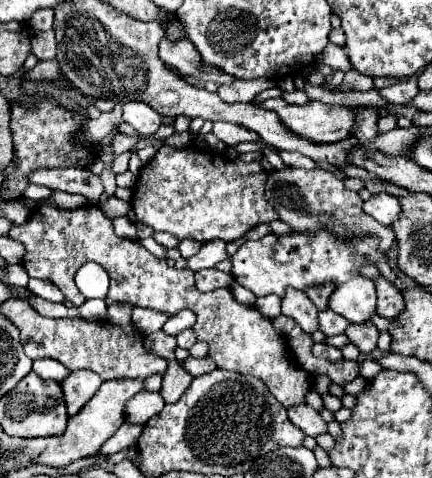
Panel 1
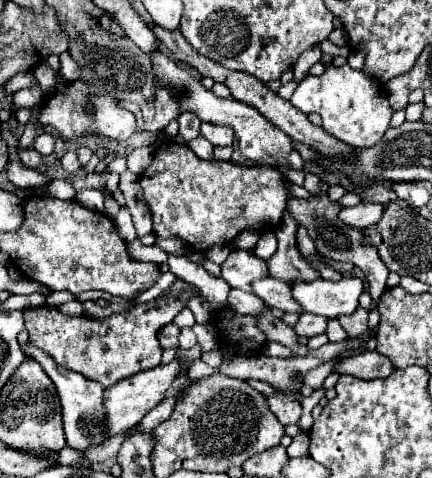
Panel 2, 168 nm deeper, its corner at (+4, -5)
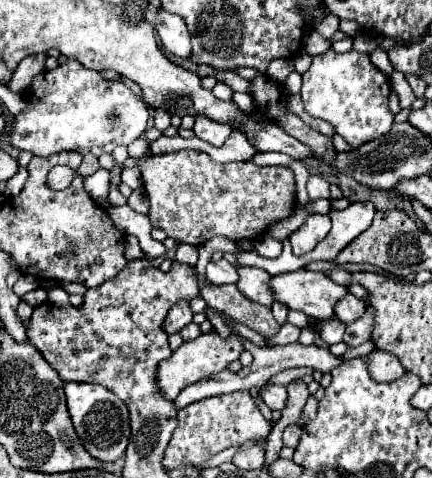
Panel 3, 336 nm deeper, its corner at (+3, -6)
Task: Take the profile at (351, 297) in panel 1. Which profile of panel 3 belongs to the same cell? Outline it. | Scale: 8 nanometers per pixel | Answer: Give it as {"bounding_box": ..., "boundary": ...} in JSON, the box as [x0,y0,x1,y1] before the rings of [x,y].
{"bounding_box":[270,269,348,321],"boundary":[[[306,269],[274,275],[270,279],[270,289],[274,301],[320,321],[332,319],[334,305],[348,293],[344,285],[334,283],[324,273],[312,273]]]}

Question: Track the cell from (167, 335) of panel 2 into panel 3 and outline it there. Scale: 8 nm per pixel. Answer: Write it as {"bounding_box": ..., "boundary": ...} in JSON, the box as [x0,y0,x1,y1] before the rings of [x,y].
{"bounding_box":[164,301,192,335],"boundary":[[[180,301],[176,303],[170,311],[168,311],[168,317],[164,321],[164,331],[168,335],[180,331],[184,325],[188,325],[192,321],[192,309],[190,309],[190,301]]]}

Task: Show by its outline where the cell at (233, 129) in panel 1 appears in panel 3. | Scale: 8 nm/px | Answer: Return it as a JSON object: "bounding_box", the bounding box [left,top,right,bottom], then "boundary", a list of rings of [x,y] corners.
{"bounding_box":[192,115,232,147],"boundary":[[[198,115],[196,117],[196,123],[192,127],[194,135],[206,143],[212,143],[214,147],[222,147],[224,141],[228,139],[228,135],[232,133],[232,129],[224,123],[216,123],[204,115]]]}

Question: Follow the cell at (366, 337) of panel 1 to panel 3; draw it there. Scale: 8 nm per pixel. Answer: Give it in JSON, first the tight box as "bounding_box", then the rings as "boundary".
{"bounding_box":[336,293,366,323],"boundary":[[[352,293],[344,295],[344,299],[340,299],[340,303],[336,303],[336,317],[342,319],[344,323],[354,323],[356,319],[360,319],[366,311],[366,303],[358,297],[354,297]]]}

